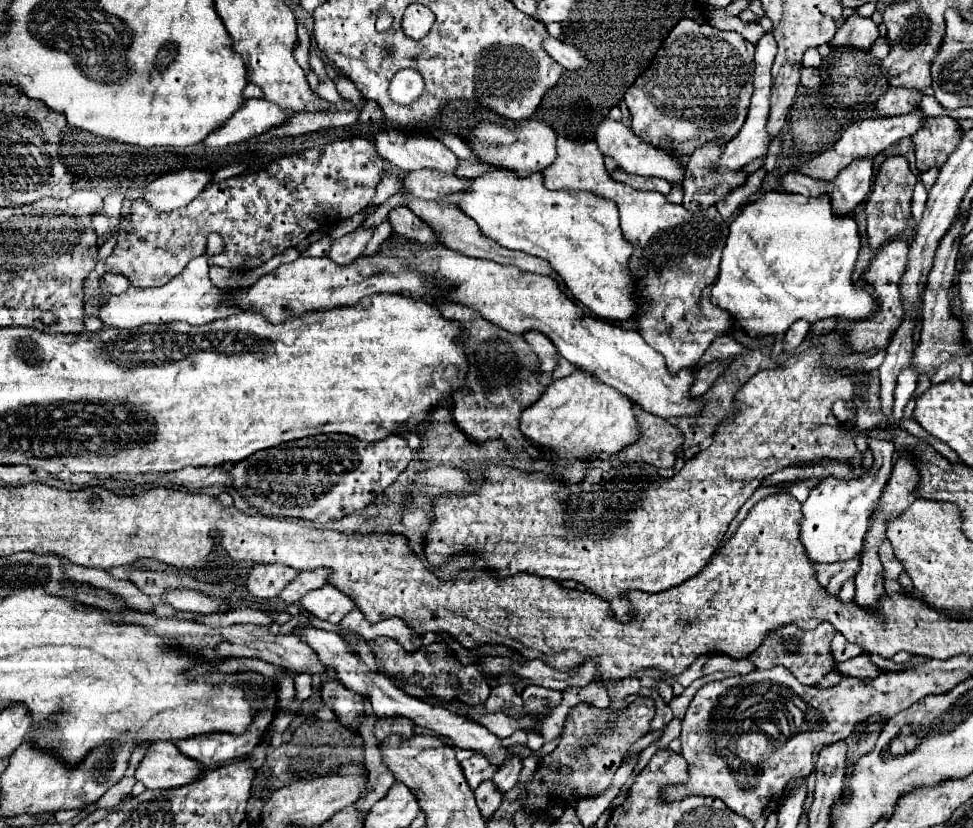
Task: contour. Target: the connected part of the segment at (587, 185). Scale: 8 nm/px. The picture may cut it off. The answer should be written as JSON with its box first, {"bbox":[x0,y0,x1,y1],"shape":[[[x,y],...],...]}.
{"bbox":[544,134,734,374],"shape":[[[562,134],[558,136],[558,158],[544,170],[544,182],[552,190],[590,192],[618,204],[624,236],[634,246],[628,270],[638,290],[638,312],[634,314],[638,332],[656,352],[664,354],[672,374],[684,368],[694,370],[712,340],[720,334],[728,334],[734,326],[732,314],[710,302],[724,238],[728,236],[728,224],[718,214],[716,206],[690,212],[684,206],[670,204],[658,192],[634,190],[632,186],[616,182],[606,172],[604,154],[594,140],[576,144]]]}

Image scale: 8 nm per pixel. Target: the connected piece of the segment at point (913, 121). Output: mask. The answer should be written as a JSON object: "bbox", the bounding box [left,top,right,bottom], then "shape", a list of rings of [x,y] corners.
{"bbox":[794,108,924,180],"shape":[[[916,108],[908,114],[902,116],[888,116],[888,118],[868,118],[868,120],[856,120],[852,122],[844,132],[842,138],[828,150],[812,156],[806,162],[800,162],[794,166],[794,172],[800,172],[804,176],[810,178],[818,178],[818,180],[832,180],[836,178],[854,158],[862,158],[862,156],[876,156],[880,152],[884,152],[888,146],[892,146],[894,142],[898,142],[900,138],[906,136],[914,136],[922,126],[924,126],[924,112],[922,108]]]}

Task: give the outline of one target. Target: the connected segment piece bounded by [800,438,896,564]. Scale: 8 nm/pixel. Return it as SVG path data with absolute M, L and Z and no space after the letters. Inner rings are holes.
M880 438L870 440L870 448L874 452L874 464L866 476L856 480L824 478L810 490L808 500L802 504L804 522L800 524L800 540L804 542L812 562L844 562L860 554L862 538L868 530L868 518L872 514L874 502L880 498L880 492L890 478L896 452L894 442L884 442Z

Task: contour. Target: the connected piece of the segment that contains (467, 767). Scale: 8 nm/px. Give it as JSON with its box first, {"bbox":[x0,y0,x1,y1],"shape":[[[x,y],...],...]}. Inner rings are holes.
{"bbox":[460,752,498,790],"shape":[[[482,752],[474,754],[474,756],[468,758],[468,760],[462,760],[460,766],[462,766],[464,776],[466,776],[466,782],[470,784],[472,790],[476,790],[476,786],[478,786],[480,782],[492,778],[492,776],[498,772],[498,768],[496,768],[496,766],[488,760],[488,756],[484,756]]]}

